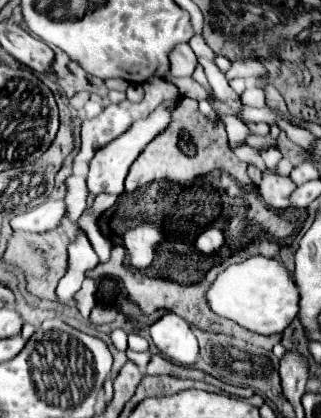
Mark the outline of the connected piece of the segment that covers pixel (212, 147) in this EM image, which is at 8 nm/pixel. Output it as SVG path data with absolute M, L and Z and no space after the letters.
M180 99L176 109L172 111L170 125L156 135L138 155L138 159L132 163L128 175L126 175L126 193L132 193L136 187L152 183L152 181L174 181L174 183L186 183L194 177L200 177L204 173L210 173L214 169L230 173L240 185L252 185L252 179L248 177L246 169L248 163L236 159L236 155L228 149L228 139L224 125L218 121L214 125L198 111L196 99Z

